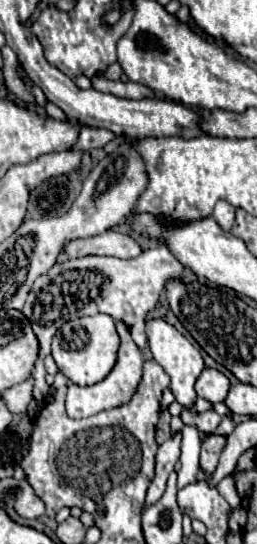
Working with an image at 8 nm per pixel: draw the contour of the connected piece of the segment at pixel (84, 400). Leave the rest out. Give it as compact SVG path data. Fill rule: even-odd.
M119 329L119 337L121 337L121 347L119 347L119 357L117 363L113 367L113 371L109 373L109 377L105 377L105 381L99 381L97 385L91 387L79 387L69 383L67 385L67 399L65 399L65 407L67 407L67 415L73 419L81 419L81 417L91 417L99 411L105 409L113 409L117 405L123 405L125 401L129 401L129 397L135 393L137 383L141 381L141 369L143 369L143 353L141 349L137 349L137 345L133 343L129 329Z

